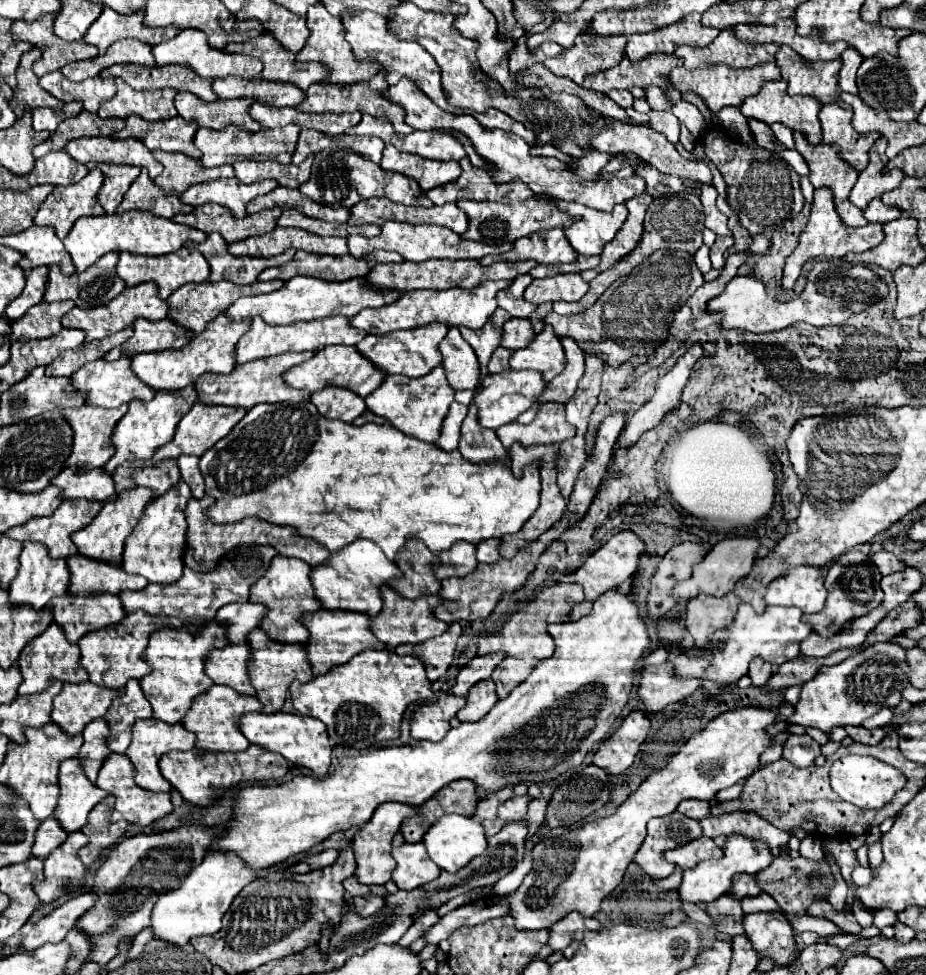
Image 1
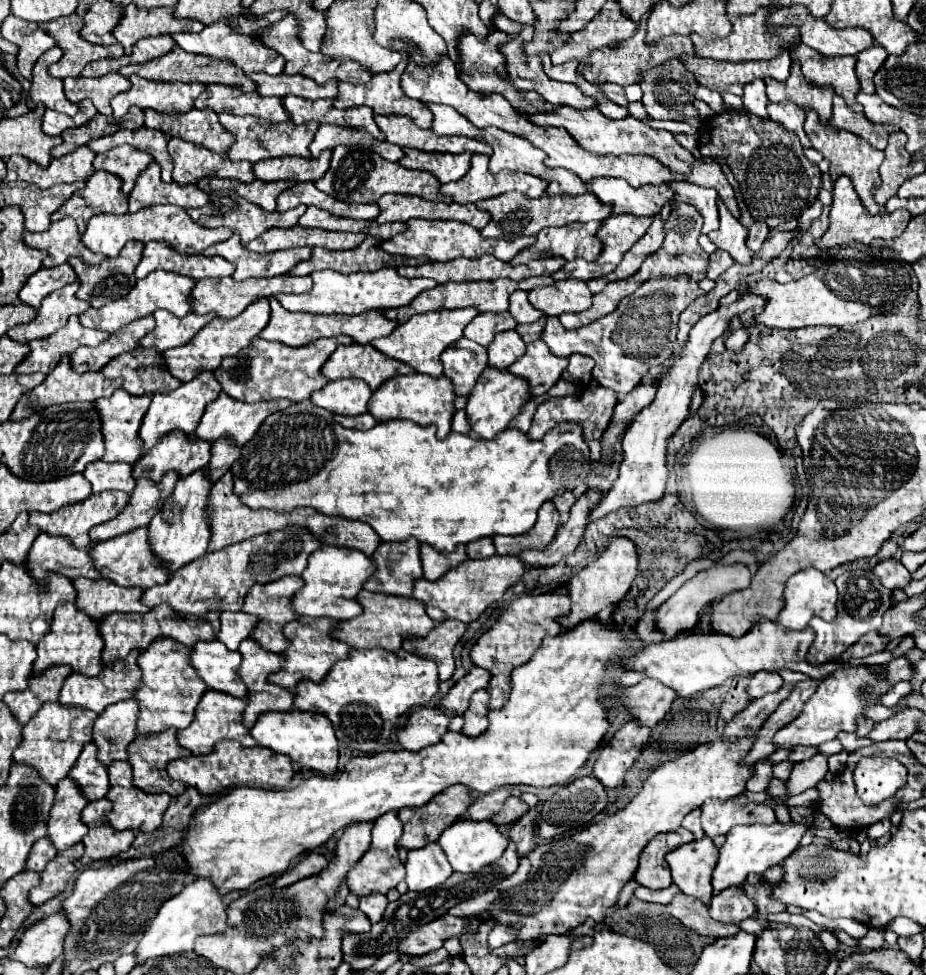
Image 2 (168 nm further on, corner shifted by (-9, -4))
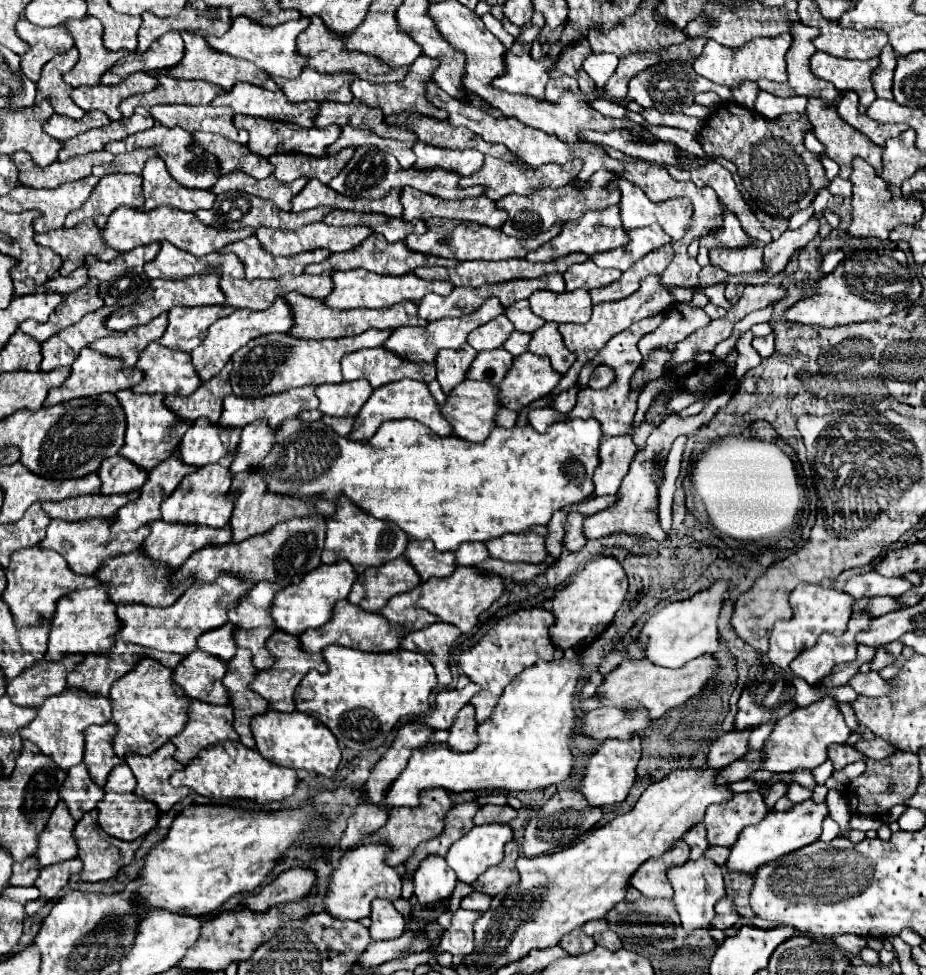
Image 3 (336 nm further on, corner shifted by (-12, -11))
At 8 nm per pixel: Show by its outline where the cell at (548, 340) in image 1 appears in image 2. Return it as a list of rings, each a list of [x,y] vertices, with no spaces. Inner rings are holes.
[[[539,339],[527,345],[527,351],[517,359],[509,371],[525,381],[529,381],[529,393],[533,397],[545,395],[561,377],[567,367],[567,359],[555,357],[549,347]]]

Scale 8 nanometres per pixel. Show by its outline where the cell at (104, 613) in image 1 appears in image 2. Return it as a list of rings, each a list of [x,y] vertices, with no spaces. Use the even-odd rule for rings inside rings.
[[[77,577],[77,607],[91,615],[95,621],[101,621],[103,615],[113,611],[137,611],[147,613],[151,611],[147,605],[141,603],[141,589],[125,589],[121,585],[113,585],[113,581]]]

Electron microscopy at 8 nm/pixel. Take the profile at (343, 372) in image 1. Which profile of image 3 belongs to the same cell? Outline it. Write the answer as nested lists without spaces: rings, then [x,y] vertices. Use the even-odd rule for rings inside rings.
[[[368,348],[350,352],[342,358],[342,376],[344,380],[364,378],[372,388],[380,388],[402,378],[412,378],[420,382],[436,380],[434,364],[412,364],[408,360],[396,358],[396,354],[384,348]]]

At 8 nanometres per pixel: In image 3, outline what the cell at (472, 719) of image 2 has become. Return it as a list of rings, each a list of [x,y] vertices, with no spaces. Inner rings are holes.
[[[468,704],[458,712],[456,724],[452,724],[450,738],[446,742],[450,744],[450,748],[456,748],[458,752],[470,752],[478,744],[476,728],[478,728],[478,724],[474,718],[474,706]]]

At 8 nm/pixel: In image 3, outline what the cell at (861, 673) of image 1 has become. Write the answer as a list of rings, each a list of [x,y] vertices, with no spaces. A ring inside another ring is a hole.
[[[824,696],[822,700],[810,704],[808,708],[798,708],[778,720],[772,736],[764,742],[764,770],[772,772],[792,772],[796,768],[814,770],[822,764],[826,756],[826,748],[834,742],[844,744],[850,736],[850,728],[844,722],[844,716],[838,708],[838,700],[832,696]]]

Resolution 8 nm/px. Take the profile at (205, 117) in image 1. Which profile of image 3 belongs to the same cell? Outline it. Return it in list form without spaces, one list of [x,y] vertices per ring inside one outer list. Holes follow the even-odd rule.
[[[244,82],[224,94],[218,94],[210,106],[228,106],[234,114],[248,114],[266,120],[288,122],[294,118],[294,124],[304,128],[310,128],[312,116],[316,116],[316,102],[292,104],[284,100],[282,92],[270,92]]]

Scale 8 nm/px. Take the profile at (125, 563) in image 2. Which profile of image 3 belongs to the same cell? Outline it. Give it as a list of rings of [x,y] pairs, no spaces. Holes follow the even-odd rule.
[[[156,520],[156,524],[150,524],[150,534],[142,542],[140,550],[148,560],[164,562],[170,570],[176,570],[194,552],[212,544],[228,542],[230,542],[228,528],[222,530],[184,528],[182,524],[164,524],[162,520]]]

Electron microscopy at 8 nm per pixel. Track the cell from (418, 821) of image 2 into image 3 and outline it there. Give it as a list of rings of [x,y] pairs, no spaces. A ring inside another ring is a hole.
[[[432,788],[432,790],[424,792],[424,798],[420,798],[420,808],[414,808],[414,810],[412,808],[394,808],[388,814],[388,822],[376,834],[368,836],[364,842],[386,842],[386,844],[390,844],[392,852],[388,854],[388,864],[400,866],[414,854],[414,850],[422,842],[442,834],[446,814],[448,814],[448,810],[452,810],[452,806],[454,806],[454,802],[452,802],[452,794],[448,790]]]

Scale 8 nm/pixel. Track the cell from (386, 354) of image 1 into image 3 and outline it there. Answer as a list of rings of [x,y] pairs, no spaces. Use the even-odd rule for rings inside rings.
[[[486,300],[484,306],[480,306],[476,312],[468,314],[468,316],[460,316],[460,318],[444,318],[444,320],[434,320],[434,322],[428,322],[426,326],[416,326],[416,328],[398,328],[390,334],[390,338],[382,344],[388,352],[408,360],[408,362],[428,362],[432,364],[436,360],[436,354],[444,348],[452,348],[452,350],[458,350],[468,334],[472,330],[476,330],[478,326],[494,320],[496,316],[504,314],[504,310],[500,308],[500,302],[498,300]]]

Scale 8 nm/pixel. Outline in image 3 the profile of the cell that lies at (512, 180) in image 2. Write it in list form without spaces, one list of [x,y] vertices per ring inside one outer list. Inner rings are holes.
[[[486,156],[484,160],[484,166],[474,172],[472,176],[468,178],[460,178],[458,186],[460,188],[468,188],[468,186],[484,186],[486,192],[484,196],[490,198],[490,200],[500,200],[508,194],[520,194],[520,196],[528,196],[536,190],[542,190],[542,188],[560,188],[560,186],[566,186],[570,180],[574,180],[580,172],[582,164],[580,162],[568,162],[568,164],[544,164],[540,168],[516,168],[516,164],[508,164],[508,160],[500,160],[500,158],[492,158],[492,156]]]

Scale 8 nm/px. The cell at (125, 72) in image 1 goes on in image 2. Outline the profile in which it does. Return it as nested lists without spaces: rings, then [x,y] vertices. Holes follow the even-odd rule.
[[[175,45],[165,57],[157,57],[157,61],[147,61],[145,65],[127,65],[121,67],[119,73],[123,73],[125,77],[129,75],[139,75],[151,81],[199,81],[199,83],[225,83],[225,85],[241,85],[243,91],[255,91],[257,85],[253,85],[253,81],[249,81],[249,75],[241,73],[233,63],[229,61],[217,61],[213,57],[205,57],[205,55],[197,55],[197,53],[185,53],[185,49],[181,49],[179,45]]]

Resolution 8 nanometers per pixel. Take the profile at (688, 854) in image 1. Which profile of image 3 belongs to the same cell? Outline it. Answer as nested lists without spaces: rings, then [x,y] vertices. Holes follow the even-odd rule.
[[[702,856],[698,860],[688,860],[680,866],[668,866],[668,880],[674,888],[674,904],[676,904],[676,910],[680,914],[680,922],[686,930],[694,930],[694,928],[708,928],[712,918],[714,918],[714,904],[726,896],[726,890],[724,890],[724,874],[722,874],[722,868]]]

